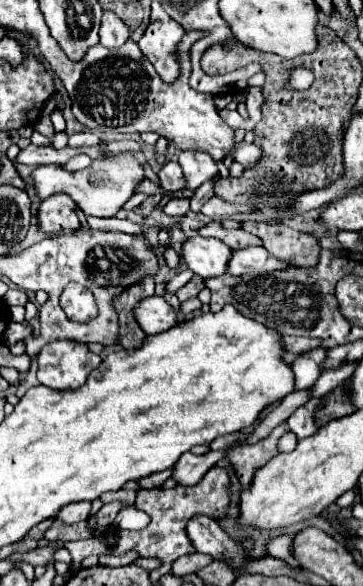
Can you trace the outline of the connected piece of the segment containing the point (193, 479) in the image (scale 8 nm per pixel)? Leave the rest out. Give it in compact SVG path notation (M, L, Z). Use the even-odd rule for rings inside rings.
M224 447L220 451L210 451L206 455L194 455L194 453L184 453L178 463L174 465L176 471L174 471L174 479L180 481L182 485L196 485L204 475L206 471L210 471L218 461L222 461L226 457L230 447Z

